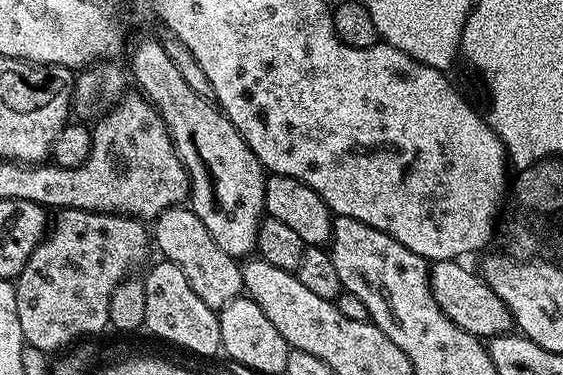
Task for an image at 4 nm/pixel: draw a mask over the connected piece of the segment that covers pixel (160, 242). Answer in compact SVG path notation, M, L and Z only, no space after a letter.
M181 205L166 209L154 221L154 247L161 251L167 262L178 265L182 273L186 273L186 281L190 281L190 289L206 301L214 309L230 305L230 301L241 298L245 294L241 264L226 249L221 249L218 241L210 237L206 225L202 225L191 206Z

